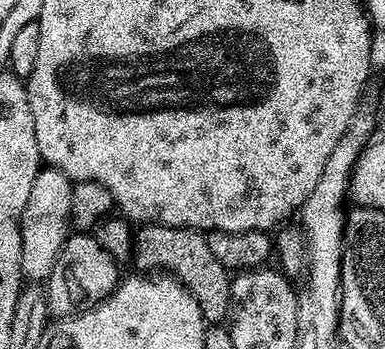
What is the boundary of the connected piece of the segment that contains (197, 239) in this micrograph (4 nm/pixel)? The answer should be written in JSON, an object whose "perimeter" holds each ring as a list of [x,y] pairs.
{"perimeter":[[[139,225],[134,236],[132,262],[142,269],[139,271],[165,272],[169,277],[175,278],[194,297],[207,323],[222,324],[227,321],[232,274],[208,249],[208,240],[203,231],[190,230],[187,226]]]}

